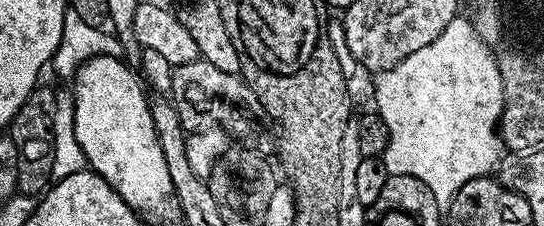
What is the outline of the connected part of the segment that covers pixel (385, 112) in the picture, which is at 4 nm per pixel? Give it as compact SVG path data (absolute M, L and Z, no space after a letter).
M459 17L447 25L444 33L440 33L440 37L436 37L436 41L424 45L424 49L416 49L416 53L404 57L404 61L400 61L395 67L390 67L388 70L381 72L375 78L378 79L374 83L374 103L378 106L375 107L376 113L382 118L384 125L388 125L388 133L390 134L386 152L380 156L382 164L386 166L390 175L411 175L420 181L424 181L424 185L428 185L428 189L434 194L439 205L449 204L451 197L468 181L489 176L497 168L504 155L504 144L500 134L502 107L506 103L504 85L502 84L502 74L498 68L495 52L491 48L489 51L486 45L488 46L487 40L482 40L474 32L469 21L465 17Z

